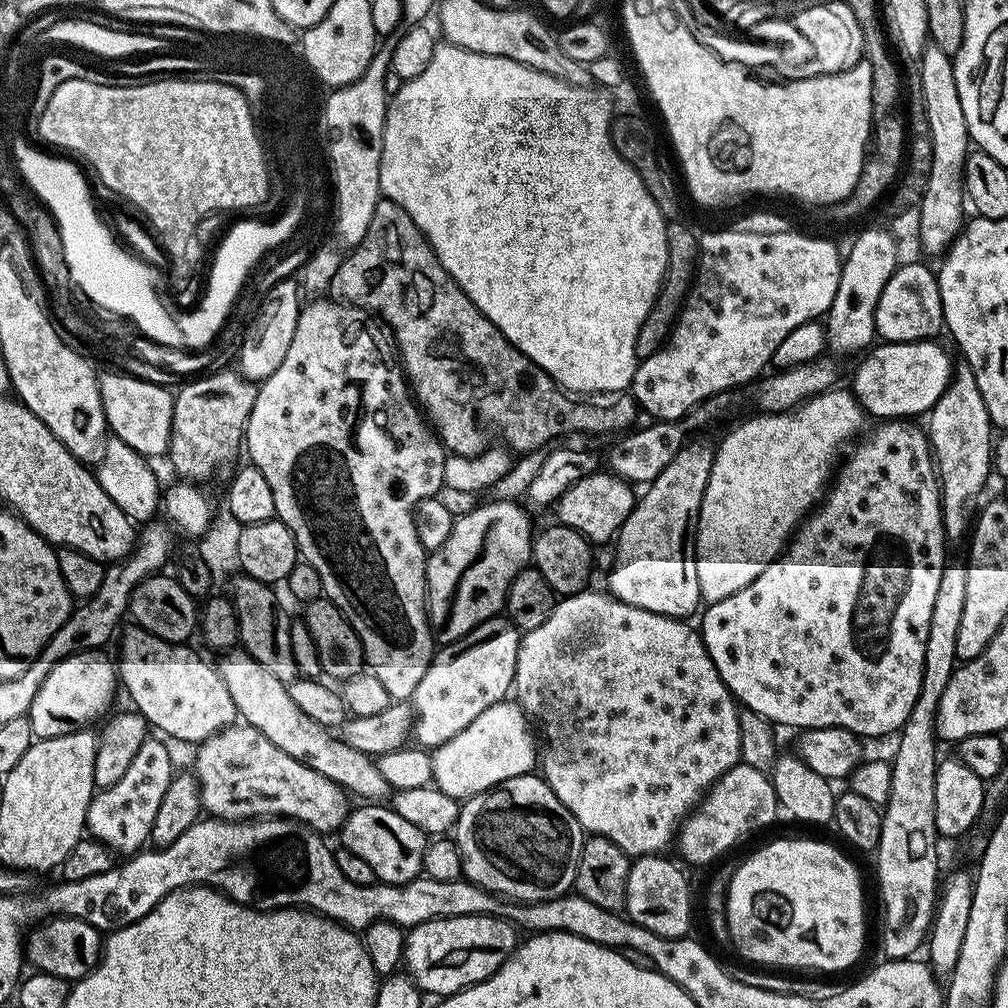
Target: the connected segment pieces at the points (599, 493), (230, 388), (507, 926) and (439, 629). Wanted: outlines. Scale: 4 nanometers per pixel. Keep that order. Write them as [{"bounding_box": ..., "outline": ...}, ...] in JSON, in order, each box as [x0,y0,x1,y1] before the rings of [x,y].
[{"bounding_box":[554,470,637,545],"outline":[[[609,470],[591,472],[586,478],[574,482],[554,504],[555,519],[561,524],[578,530],[588,539],[589,544],[611,545],[620,535],[620,528],[630,518],[636,508],[637,493],[632,493],[633,485]]]},{"bounding_box":[166,371,257,482],"outline":[[[216,371],[181,383],[184,385],[180,393],[175,393],[172,402],[172,433],[166,460],[172,463],[173,470],[180,475],[177,477],[184,482],[205,482],[242,452],[257,385],[241,376],[239,371]]]},{"bounding_box":[402,916,516,998],"outline":[[[459,916],[422,922],[407,929],[402,964],[421,993],[433,992],[436,998],[453,996],[493,976],[516,951],[516,935],[516,925],[503,916]]]},{"bounding_box":[427,498,534,645],"outline":[[[496,498],[492,502],[493,504],[484,504],[465,516],[457,515],[446,542],[427,557],[428,624],[432,628],[433,637],[441,645],[452,644],[482,622],[493,619],[499,613],[496,611],[505,607],[513,579],[531,561],[534,532],[533,529],[530,530],[527,509],[517,501]]]}]

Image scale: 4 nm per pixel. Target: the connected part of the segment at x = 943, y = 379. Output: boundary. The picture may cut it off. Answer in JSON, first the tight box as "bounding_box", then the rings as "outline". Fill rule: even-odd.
{"bounding_box":[850,339,954,417],"outline":[[[935,339],[915,340],[914,342],[898,342],[897,344],[891,342],[880,342],[863,357],[865,360],[857,366],[856,373],[852,376],[850,391],[869,417],[923,417],[934,406],[934,402],[938,402],[938,398],[942,398],[946,386],[952,381],[954,360],[951,360],[951,358],[948,357],[948,352],[942,345],[936,343],[940,342],[937,342]]]}

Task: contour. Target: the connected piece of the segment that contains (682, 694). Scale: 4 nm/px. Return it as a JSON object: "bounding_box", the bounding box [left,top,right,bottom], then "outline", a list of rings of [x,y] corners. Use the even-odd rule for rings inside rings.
{"bounding_box":[514,590,740,858],"outline":[[[585,590],[557,599],[542,626],[524,632],[517,650],[517,668],[514,683],[514,700],[534,725],[539,736],[538,768],[550,790],[558,794],[558,802],[574,814],[585,833],[601,836],[618,846],[629,858],[654,856],[665,851],[664,847],[677,839],[681,823],[705,797],[705,793],[724,772],[730,770],[740,759],[740,712],[737,701],[722,682],[714,662],[704,645],[704,637],[687,619],[654,614],[638,606],[630,606],[607,591]]]}

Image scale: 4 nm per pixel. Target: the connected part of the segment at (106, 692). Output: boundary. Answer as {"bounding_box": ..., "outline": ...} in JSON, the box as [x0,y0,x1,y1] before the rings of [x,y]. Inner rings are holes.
{"bounding_box":[27,651,118,740],"outline":[[[99,651],[75,652],[65,660],[60,660],[46,674],[38,692],[27,710],[28,721],[36,740],[54,738],[87,729],[112,704],[118,692],[118,668]]]}

